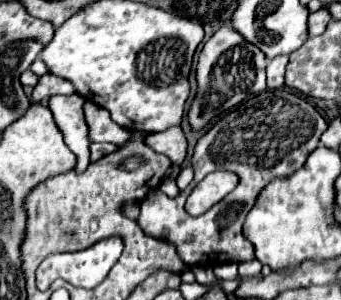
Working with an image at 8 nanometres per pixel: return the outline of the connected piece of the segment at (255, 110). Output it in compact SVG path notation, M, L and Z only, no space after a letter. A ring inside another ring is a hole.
M263 91L261 95L253 95L251 99L229 111L209 133L199 139L195 147L195 179L185 191L171 199L155 189L145 197L145 201L141 201L139 225L145 225L145 233L149 233L151 237L175 243L177 255L185 265L217 265L225 261L241 263L253 259L253 245L243 237L241 227L245 215L255 203L257 191L261 191L261 187L265 187L265 183L269 183L271 179L287 177L297 171L305 163L309 153L319 145L319 137L325 129L325 119L299 95L287 91ZM267 135L275 135L279 137L275 141L287 143L283 149L277 149L279 155L271 167L265 165ZM213 171L231 171L239 175L239 185L219 203L215 203L207 213L191 217L183 207L185 199L203 179L203 175L209 175Z

